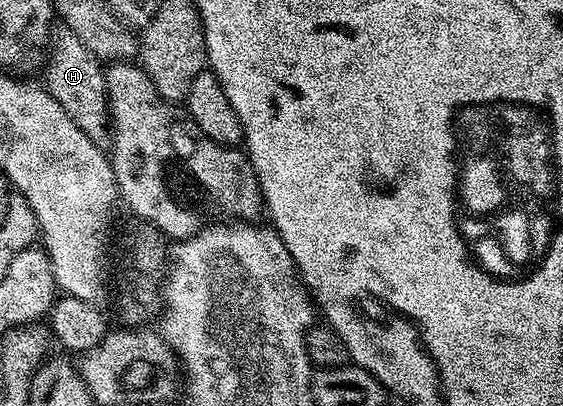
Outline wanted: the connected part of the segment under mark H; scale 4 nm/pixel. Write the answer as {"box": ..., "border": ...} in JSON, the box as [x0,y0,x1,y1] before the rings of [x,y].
{"box":[43,27,111,143],"border":[[[61,27],[58,28],[57,38],[56,33],[52,38],[53,41],[53,54],[49,57],[49,66],[45,69],[45,81],[43,81],[43,88],[49,92],[50,95],[53,96],[59,103],[59,107],[63,107],[63,111],[67,111],[67,115],[71,115],[71,119],[75,123],[75,127],[79,127],[79,131],[83,131],[86,133],[92,141],[96,141],[98,143],[104,142],[110,136],[111,133],[111,114],[109,112],[109,92],[107,91],[107,87],[105,86],[105,69],[103,68],[102,62],[98,61],[96,57],[93,56],[91,51],[87,51],[87,47],[83,47],[83,43],[79,43],[79,39],[76,35],[71,32],[71,30]]]}

